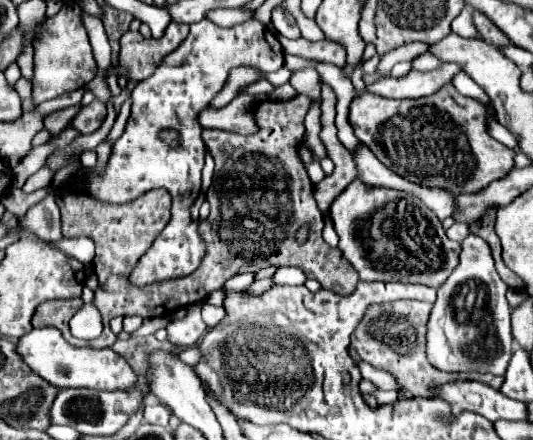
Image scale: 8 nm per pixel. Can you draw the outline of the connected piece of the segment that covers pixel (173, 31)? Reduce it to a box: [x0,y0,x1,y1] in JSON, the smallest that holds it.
[110,23,188,81]

